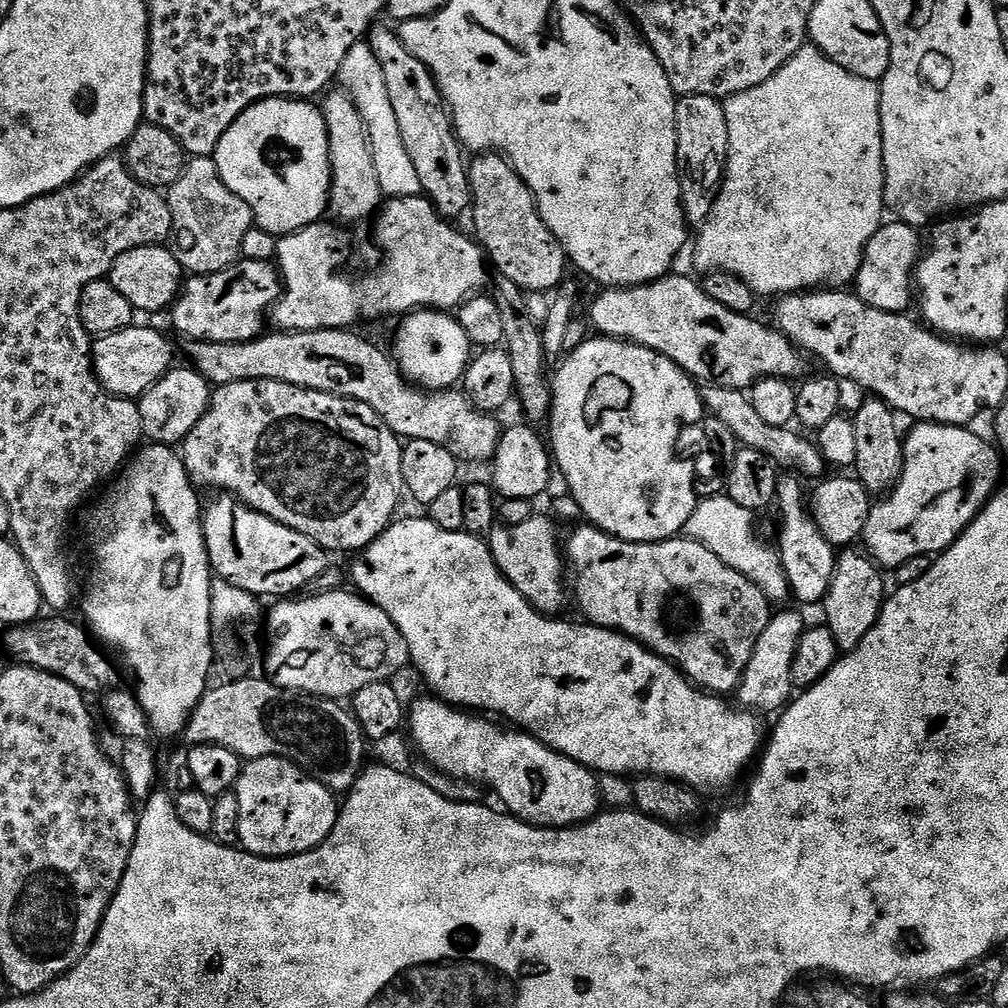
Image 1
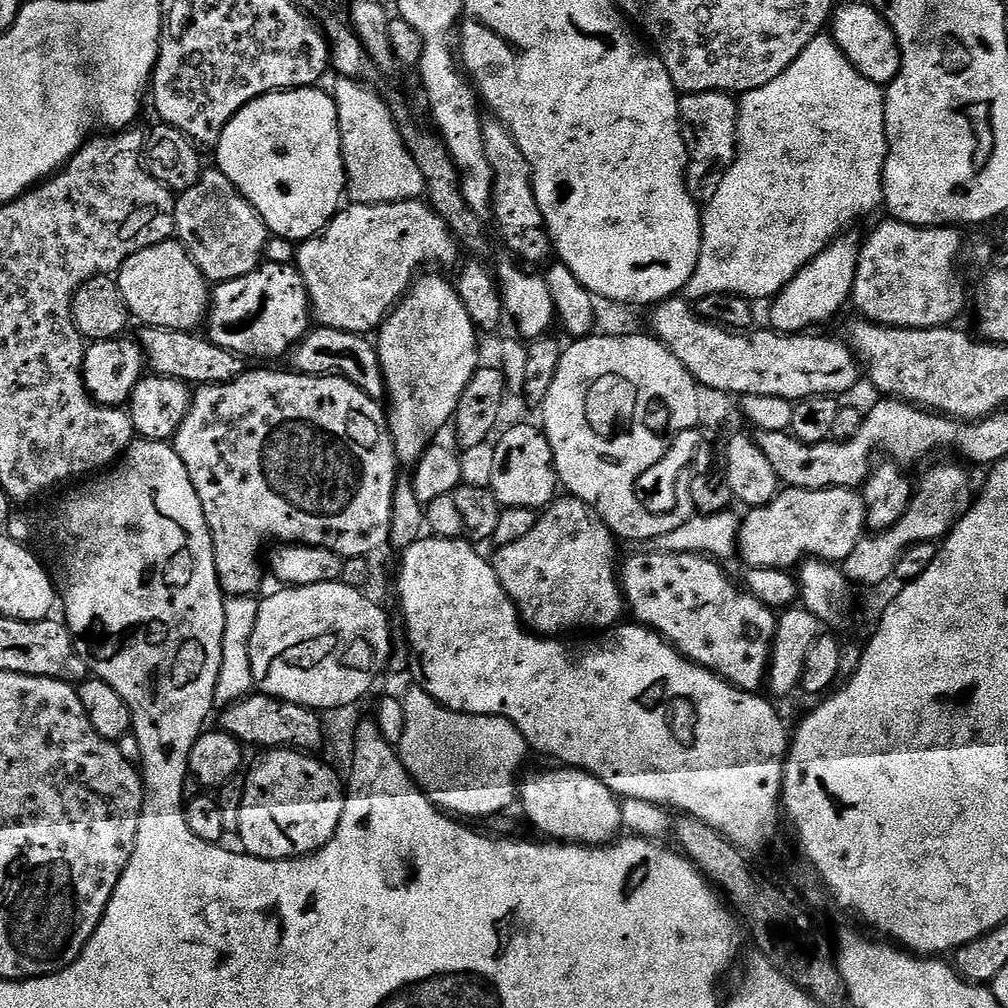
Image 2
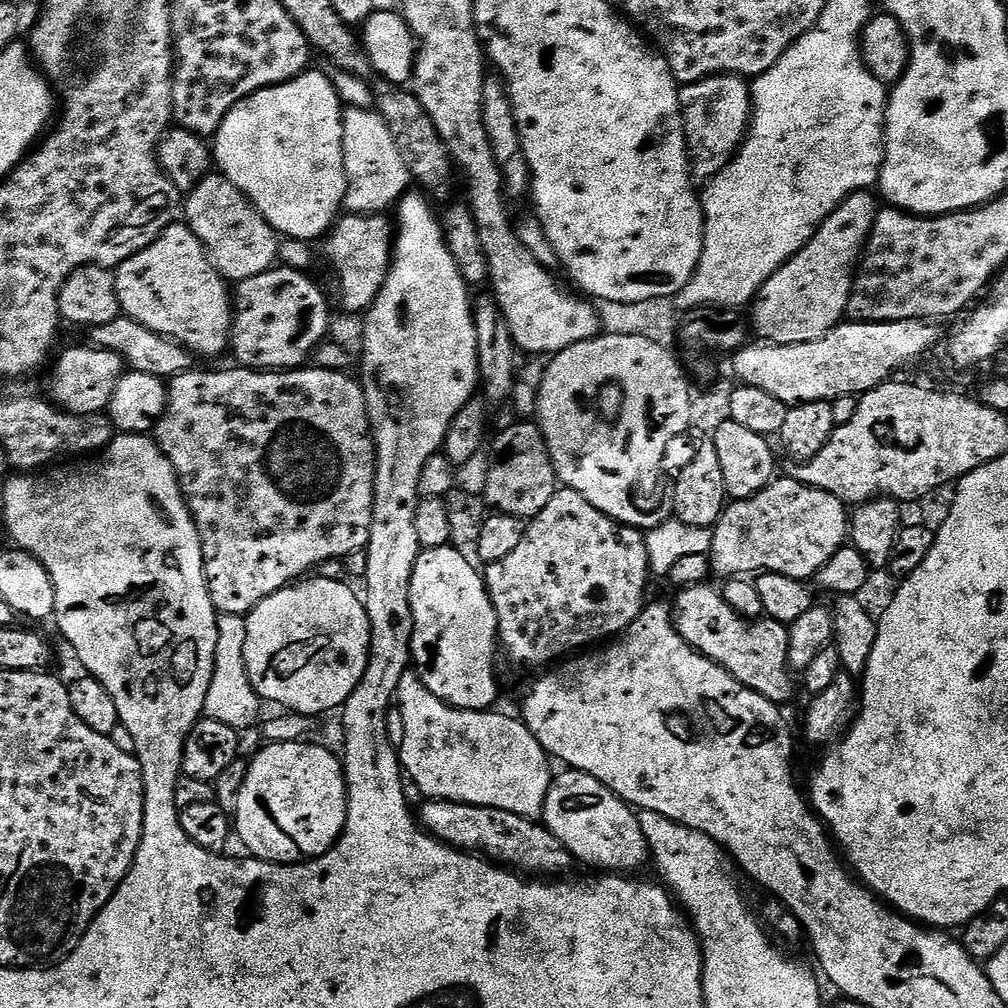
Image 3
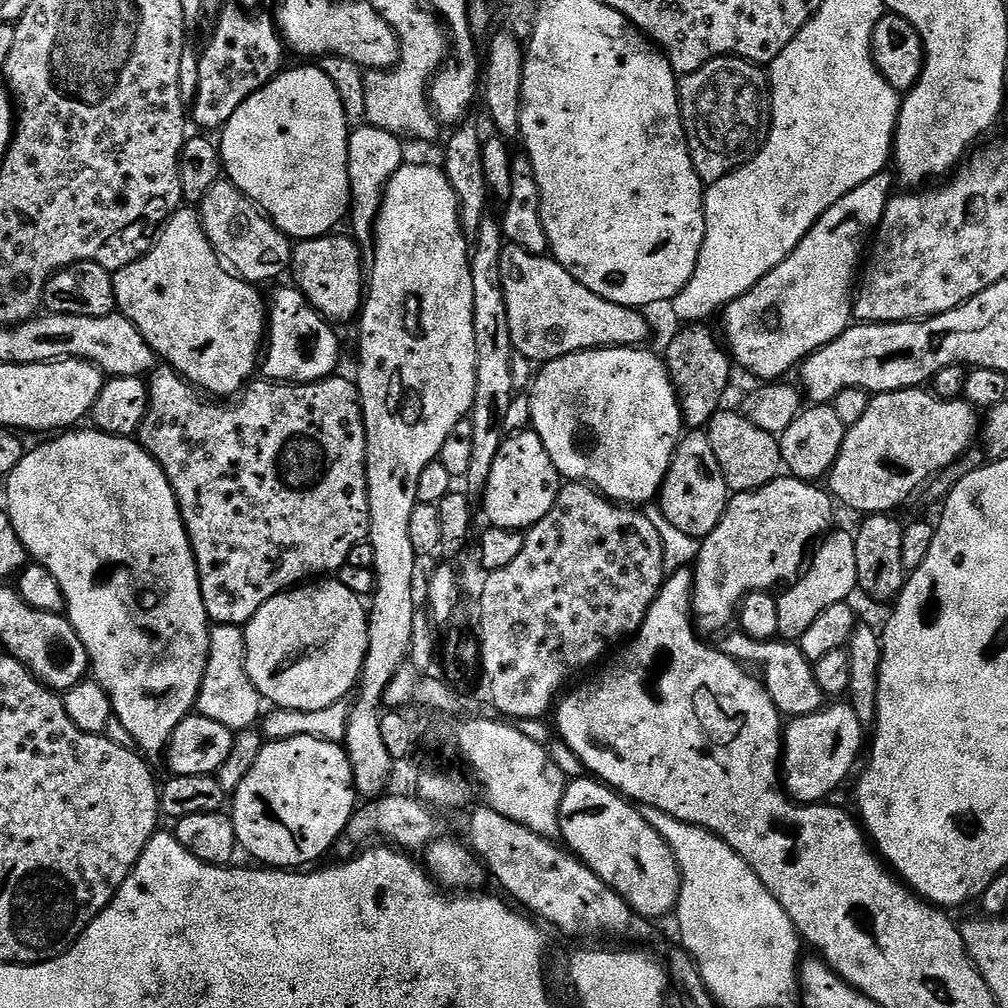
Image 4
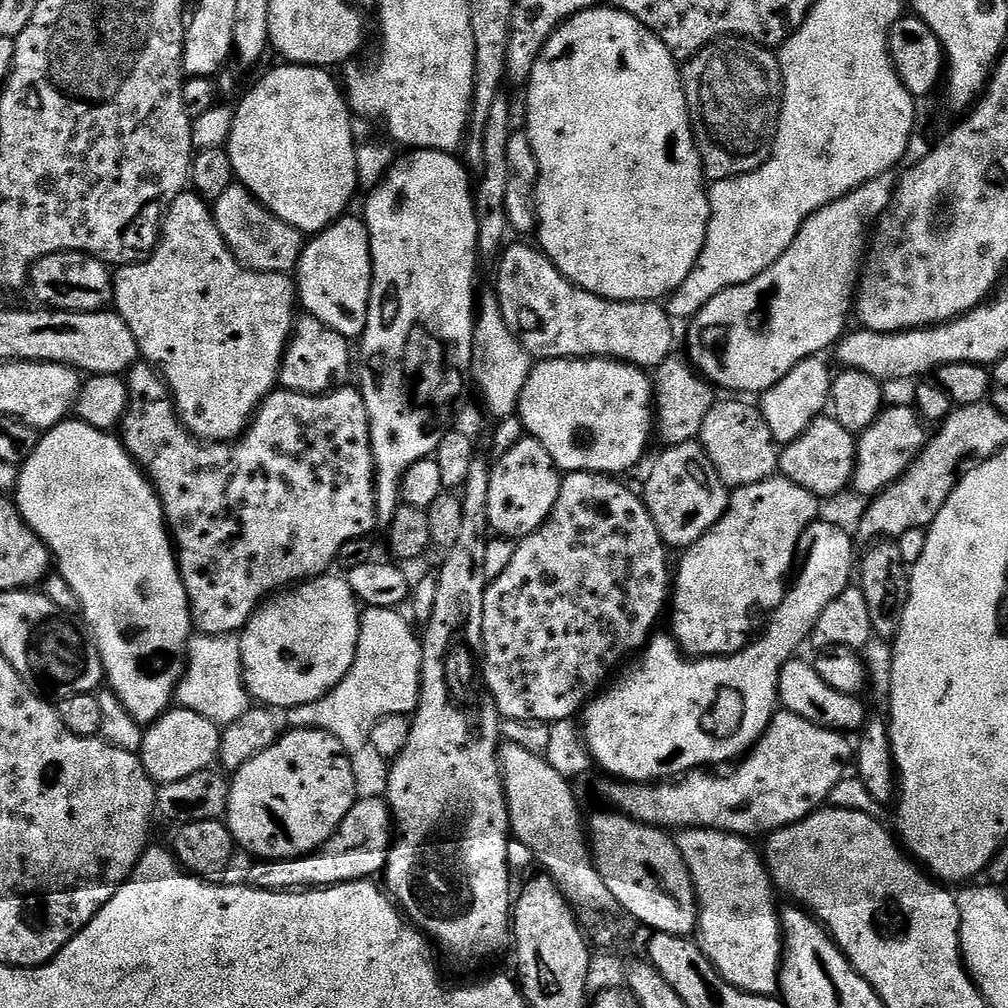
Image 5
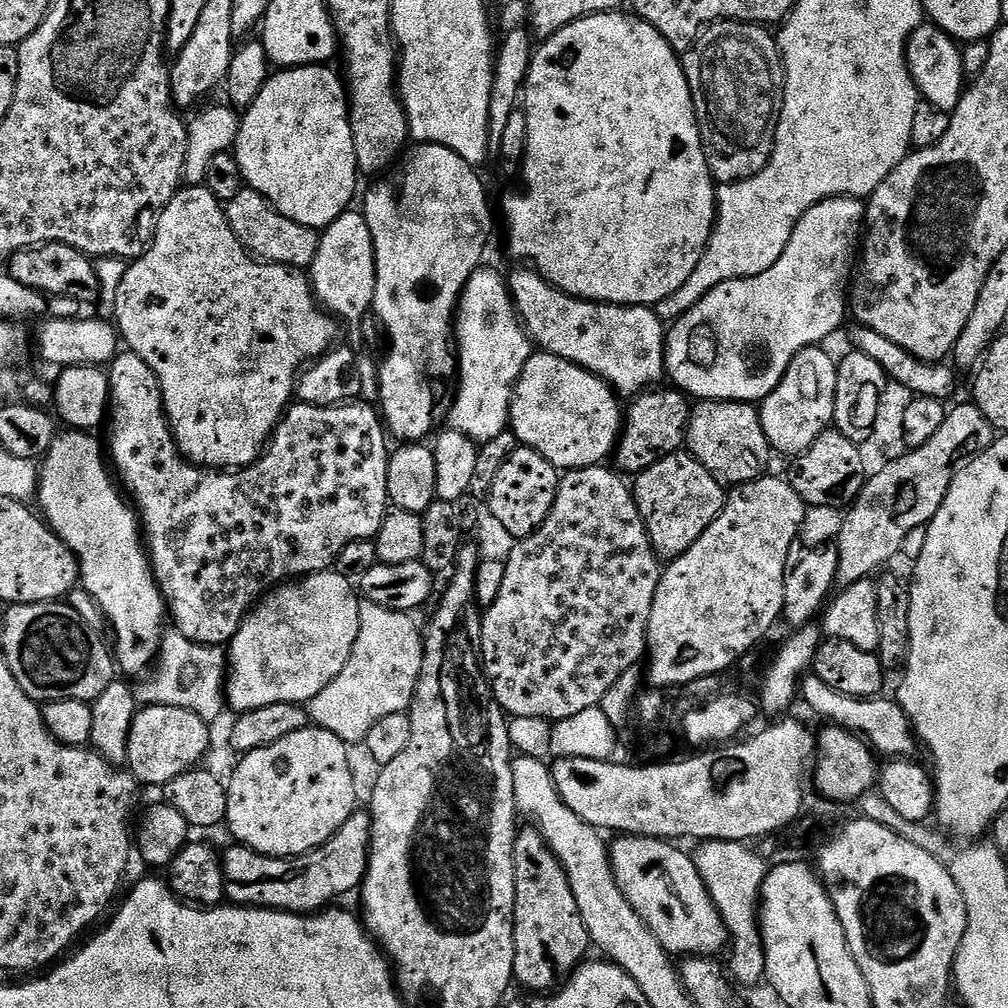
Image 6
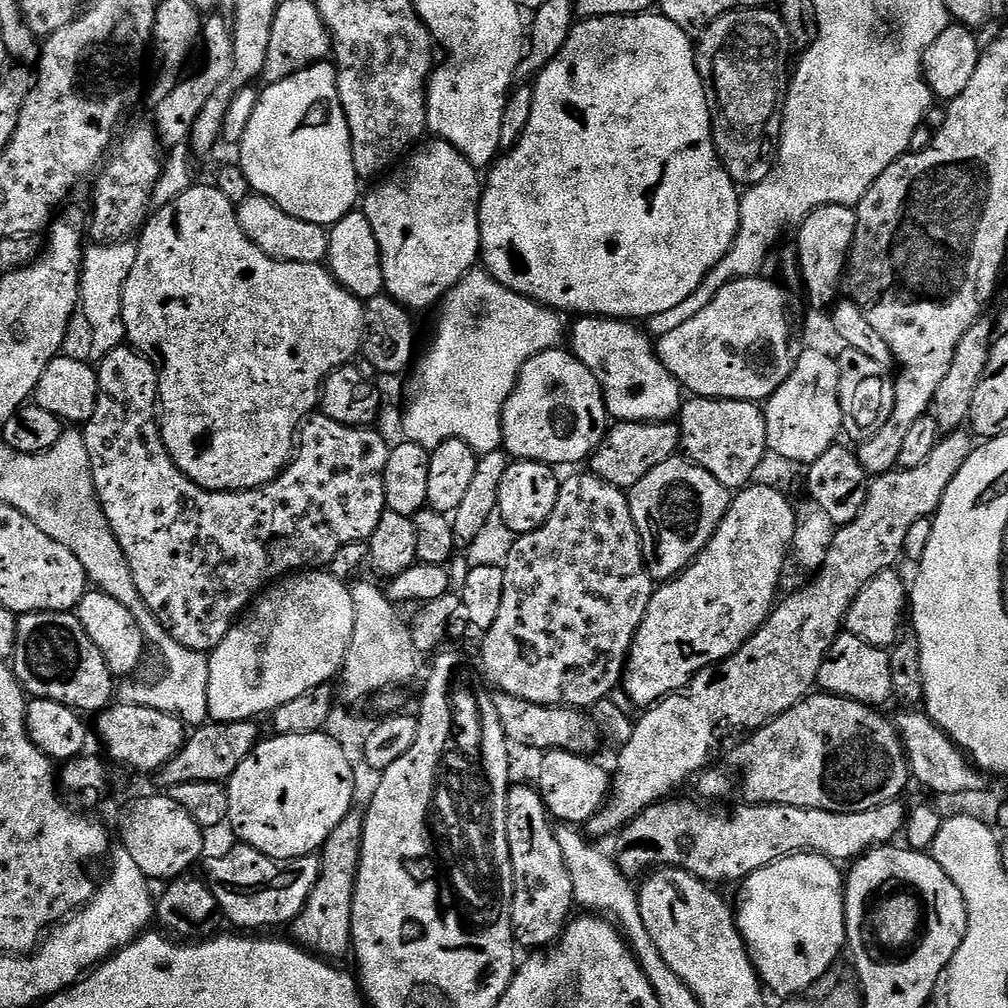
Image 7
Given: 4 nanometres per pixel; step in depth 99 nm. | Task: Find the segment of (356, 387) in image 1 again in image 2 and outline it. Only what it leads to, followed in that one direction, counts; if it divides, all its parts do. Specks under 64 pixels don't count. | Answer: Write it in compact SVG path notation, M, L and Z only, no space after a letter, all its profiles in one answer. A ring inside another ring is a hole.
M144 326L139 330L141 332L140 336L138 335L138 343L140 349L144 351L147 367L157 376L174 378L189 386L199 386L230 382L246 371L243 359L195 331L183 332L162 326ZM316 326L305 333L303 339L295 345L291 356L296 363L293 364L295 371L303 372L306 376L335 374L354 382L354 386L361 388L367 396L380 398L385 395L380 357L376 354L373 341L363 335Z

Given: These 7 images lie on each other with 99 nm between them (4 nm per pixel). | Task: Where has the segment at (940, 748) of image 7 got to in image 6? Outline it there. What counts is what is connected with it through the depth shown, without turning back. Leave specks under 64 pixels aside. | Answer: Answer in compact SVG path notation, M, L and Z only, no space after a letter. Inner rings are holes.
M814 674L805 675L799 695L808 703L808 708L814 715L821 716L829 725L846 728L850 732L863 736L877 753L885 752L885 757L888 758L912 758L917 755L915 752L916 748L918 749L918 737L899 699L850 698L846 694L838 694L838 690L826 686L826 682L822 682L822 678Z

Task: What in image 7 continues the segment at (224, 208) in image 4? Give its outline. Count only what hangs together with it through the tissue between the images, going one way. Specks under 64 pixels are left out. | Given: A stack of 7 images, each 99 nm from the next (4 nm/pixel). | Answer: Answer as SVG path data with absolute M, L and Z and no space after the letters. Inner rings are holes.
M255 194L248 196L246 202L238 205L236 217L250 242L254 242L254 246L262 249L267 256L303 264L324 264L327 261L329 229L325 225L302 222L302 218L286 214L286 210L279 208L273 200Z

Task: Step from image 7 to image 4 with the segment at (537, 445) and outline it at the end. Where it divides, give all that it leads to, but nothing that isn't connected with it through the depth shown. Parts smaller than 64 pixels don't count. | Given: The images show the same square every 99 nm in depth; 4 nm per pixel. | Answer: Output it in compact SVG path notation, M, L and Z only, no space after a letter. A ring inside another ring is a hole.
M644 346L634 348L587 348L574 354L566 354L562 358L554 358L543 365L544 368L535 373L531 381L530 410L532 411L531 431L542 438L542 446L546 446L546 454L550 454L550 462L560 471L561 477L568 482L583 482L592 485L596 491L607 496L609 500L625 506L644 506L657 499L660 495L660 487L664 484L664 479L668 473L668 467L672 461L672 455L676 453L676 445L682 439L685 431L684 414L682 411L682 401L676 394L676 388L672 384L672 379L668 373L668 368L659 355L656 356Z

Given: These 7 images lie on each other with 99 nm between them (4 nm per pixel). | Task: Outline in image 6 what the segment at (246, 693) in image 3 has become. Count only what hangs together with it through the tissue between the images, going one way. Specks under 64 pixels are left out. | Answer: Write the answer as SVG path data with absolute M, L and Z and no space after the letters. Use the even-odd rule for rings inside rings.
M167 631L160 647L157 670L155 677L145 675L133 687L139 705L160 704L190 710L209 724L215 723L222 710L225 711L228 656L221 645L190 642L178 631Z

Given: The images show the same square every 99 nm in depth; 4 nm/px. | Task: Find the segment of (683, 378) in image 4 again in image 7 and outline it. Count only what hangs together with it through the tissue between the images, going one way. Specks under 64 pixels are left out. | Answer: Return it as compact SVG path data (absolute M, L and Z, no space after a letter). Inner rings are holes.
M616 422L609 427L602 442L592 453L590 471L592 475L604 480L610 486L630 490L635 484L642 482L642 478L646 478L646 474L650 474L650 470L654 470L654 466L673 459L680 447L679 423Z

